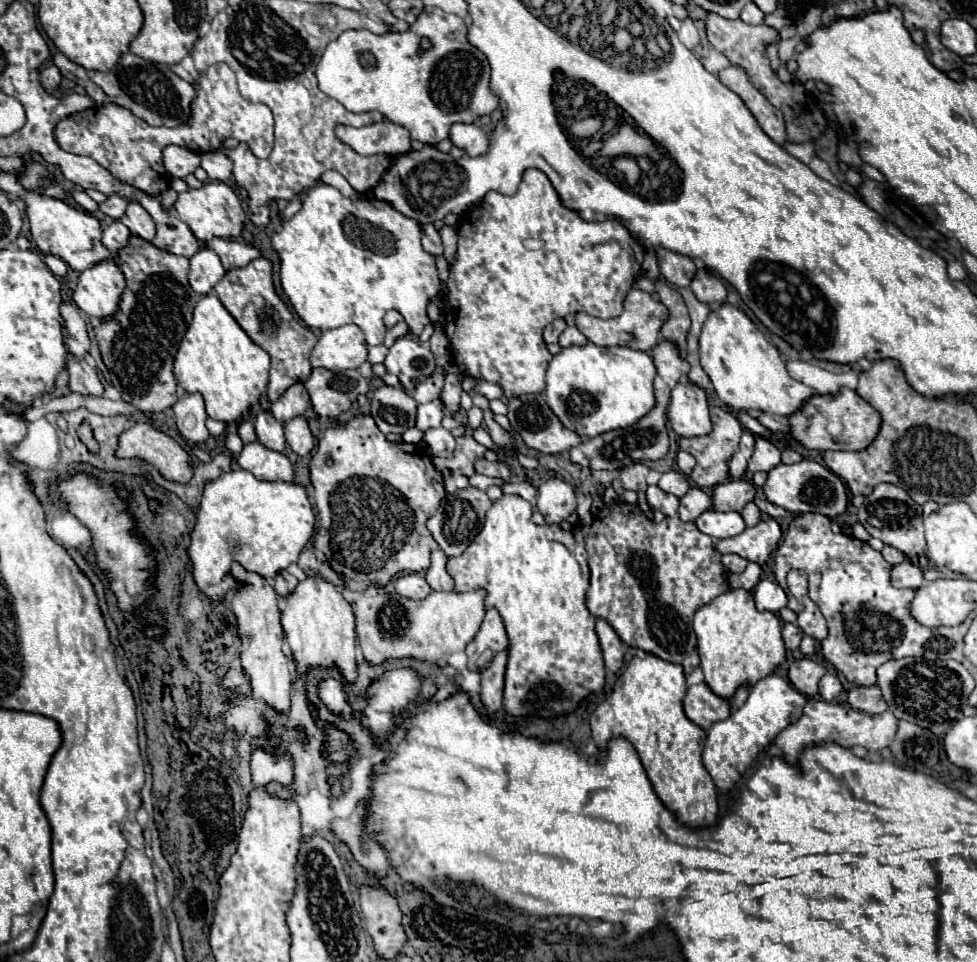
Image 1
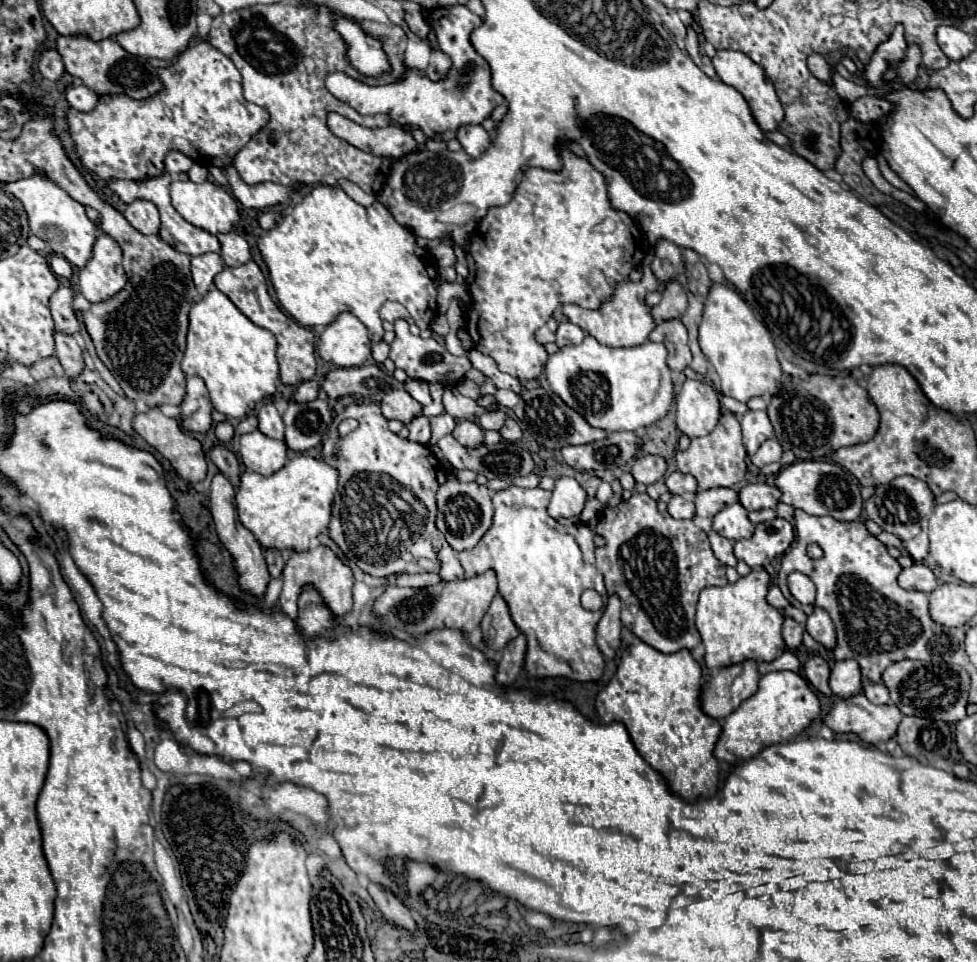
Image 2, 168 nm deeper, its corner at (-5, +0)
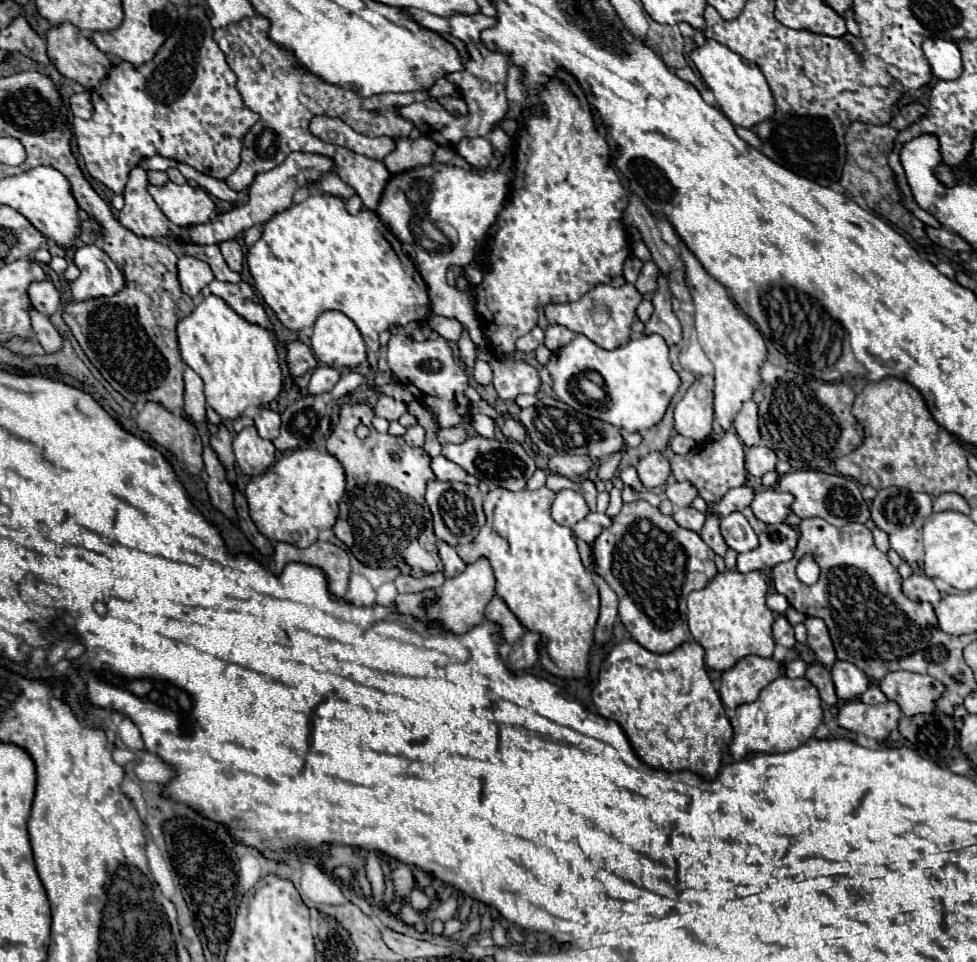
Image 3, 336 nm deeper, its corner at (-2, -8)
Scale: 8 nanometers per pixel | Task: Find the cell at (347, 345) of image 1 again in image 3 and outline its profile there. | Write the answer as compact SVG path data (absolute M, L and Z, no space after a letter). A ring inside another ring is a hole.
M323 312L313 328L311 348L317 360L331 368L355 370L367 362L367 346L351 318L343 312Z

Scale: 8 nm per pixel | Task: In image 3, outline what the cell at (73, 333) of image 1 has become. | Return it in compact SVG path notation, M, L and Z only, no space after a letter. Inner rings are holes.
M51 280L31 284L29 298L31 298L33 308L39 310L39 312L43 312L43 316L47 316L47 318L51 318L57 312L57 308L61 306L59 290L51 284Z

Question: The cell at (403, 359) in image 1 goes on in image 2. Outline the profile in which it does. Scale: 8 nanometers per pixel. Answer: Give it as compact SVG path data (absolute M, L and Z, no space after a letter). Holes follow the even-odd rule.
M396 320L394 322L394 332L396 332L396 338L394 338L392 346L390 346L390 358L394 360L396 368L402 368L410 378L424 380L424 382L438 382L442 386L454 386L472 368L472 364L470 364L468 358L464 358L464 356L462 358L460 356L452 356L446 350L446 346L442 346L434 338L426 338L424 340L420 336L410 334L406 320Z

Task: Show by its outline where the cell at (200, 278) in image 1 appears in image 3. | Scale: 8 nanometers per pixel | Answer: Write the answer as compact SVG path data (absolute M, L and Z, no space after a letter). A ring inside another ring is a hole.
M181 256L179 258L179 264L177 264L177 270L179 270L181 288L191 298L195 298L197 294L201 294L201 290L209 282L215 280L209 264L207 262L201 262L197 258L191 258L191 256Z

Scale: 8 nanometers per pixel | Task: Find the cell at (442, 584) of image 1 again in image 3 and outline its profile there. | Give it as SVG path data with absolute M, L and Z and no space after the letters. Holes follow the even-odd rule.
M439 542L437 548L439 548L441 562L443 562L443 574L445 574L445 578L459 576L459 572L463 572L465 564L463 564L463 560L459 558L459 554L455 552L455 548L449 546L449 544L445 544L445 542Z

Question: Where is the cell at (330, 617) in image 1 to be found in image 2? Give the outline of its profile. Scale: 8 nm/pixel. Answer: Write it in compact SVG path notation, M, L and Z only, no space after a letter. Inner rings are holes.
M316 546L306 552L290 550L286 566L282 570L282 582L284 582L284 588L278 602L280 602L280 608L290 618L296 618L296 612L298 612L296 600L304 584L314 584L334 614L346 614L348 610L352 610L352 584L354 584L352 570L328 546Z

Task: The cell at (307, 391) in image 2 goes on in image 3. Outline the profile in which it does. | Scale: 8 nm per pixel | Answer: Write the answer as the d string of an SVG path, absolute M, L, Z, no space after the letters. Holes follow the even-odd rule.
M317 366L311 374L311 382L309 382L309 394L317 396L317 394L327 394L333 390L333 386L339 382L339 370L331 368L331 366Z

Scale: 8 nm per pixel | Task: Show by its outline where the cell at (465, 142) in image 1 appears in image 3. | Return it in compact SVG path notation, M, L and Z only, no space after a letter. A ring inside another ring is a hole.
M467 138L455 146L457 154L465 158L473 168L487 168L493 156L493 148L487 138Z

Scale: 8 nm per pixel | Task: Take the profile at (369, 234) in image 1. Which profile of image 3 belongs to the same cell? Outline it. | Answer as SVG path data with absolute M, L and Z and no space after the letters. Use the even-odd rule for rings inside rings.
M311 194L305 202L295 204L275 214L263 228L261 238L247 252L247 266L255 280L255 288L261 292L265 304L277 314L283 326L289 330L311 328L325 310L337 310L349 316L371 352L379 350L379 334L391 324L423 322L431 312L427 284L419 276L417 268L403 258L391 242L399 242L385 228L379 216L363 208L351 216L345 210L345 202L331 194Z

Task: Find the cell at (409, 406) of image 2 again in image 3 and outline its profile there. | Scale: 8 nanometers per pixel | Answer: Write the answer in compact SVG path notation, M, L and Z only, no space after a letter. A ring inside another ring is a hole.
M379 396L377 404L375 404L375 416L393 422L393 420L399 420L403 414L407 414L407 404L405 402L393 400L389 396Z

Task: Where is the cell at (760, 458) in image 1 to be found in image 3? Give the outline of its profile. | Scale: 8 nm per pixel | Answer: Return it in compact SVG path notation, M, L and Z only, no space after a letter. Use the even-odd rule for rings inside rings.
M751 446L745 452L745 468L753 476L763 476L769 470L775 470L777 456L765 446Z

